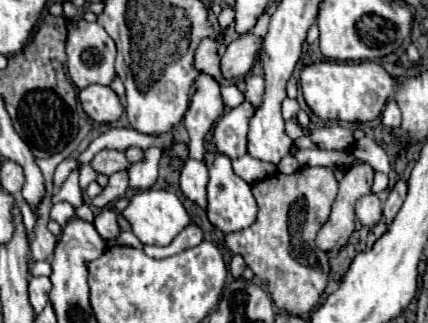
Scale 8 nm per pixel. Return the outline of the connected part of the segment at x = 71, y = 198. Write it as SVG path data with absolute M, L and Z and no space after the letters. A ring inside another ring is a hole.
M71 175L65 179L65 183L63 183L63 187L59 189L59 191L55 191L55 195L51 197L53 199L53 203L55 201L69 201L73 207L79 207L81 203L83 203L83 193L81 193L81 189L79 189L79 183L77 183L77 179L73 179Z

